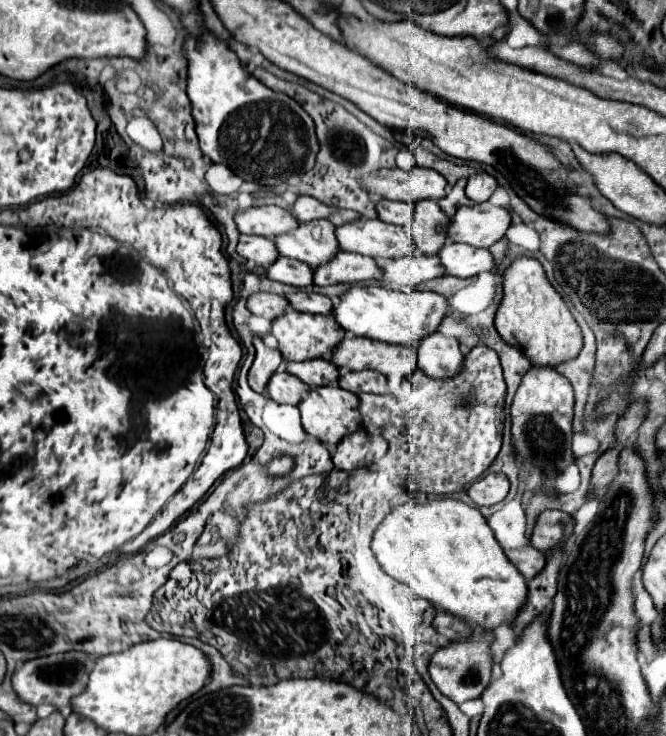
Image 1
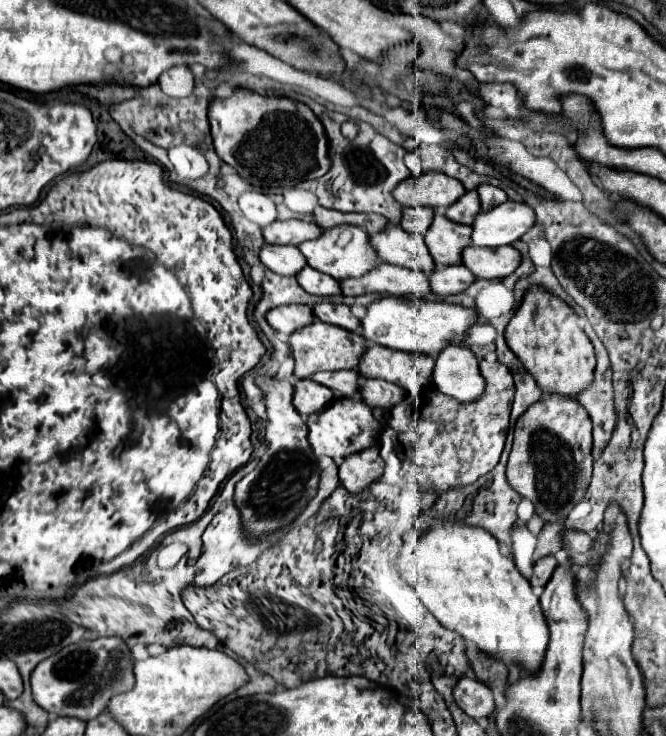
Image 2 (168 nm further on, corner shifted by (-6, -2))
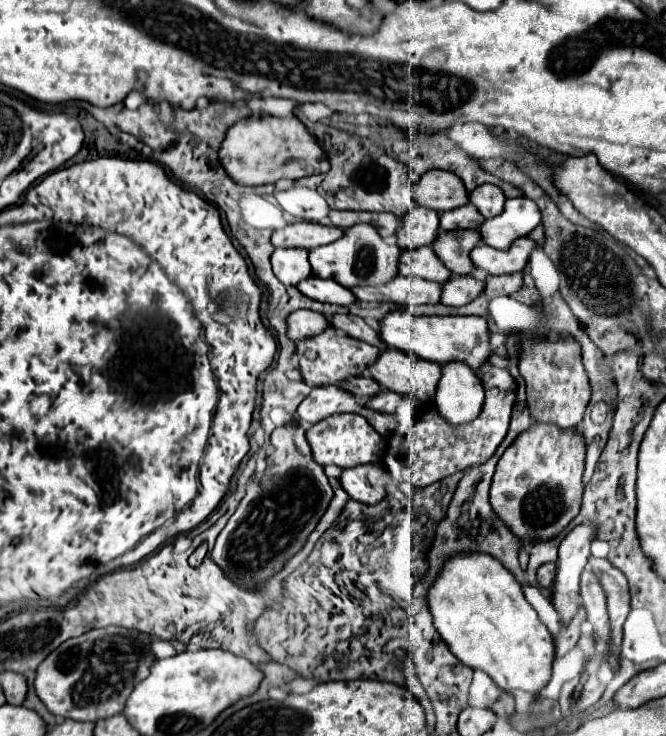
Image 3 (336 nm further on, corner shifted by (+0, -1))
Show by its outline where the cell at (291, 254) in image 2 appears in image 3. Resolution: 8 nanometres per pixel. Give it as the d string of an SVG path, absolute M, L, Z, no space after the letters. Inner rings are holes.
M276 249L272 253L272 269L280 283L294 287L312 275L306 249Z

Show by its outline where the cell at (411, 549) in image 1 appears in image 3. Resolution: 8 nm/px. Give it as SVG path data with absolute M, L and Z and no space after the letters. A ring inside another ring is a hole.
M458 555L450 559L444 567L444 573L438 575L436 583L428 591L428 605L434 617L434 627L438 629L450 651L470 669L480 669L490 675L502 691L512 693L520 689L536 697L548 685L556 649L554 637L540 623L536 611L526 601L514 575L508 575L508 571L504 571L504 567L496 563L496 559L490 559L490 555Z

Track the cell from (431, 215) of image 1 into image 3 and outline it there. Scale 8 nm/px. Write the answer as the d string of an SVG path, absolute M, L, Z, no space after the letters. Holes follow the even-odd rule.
M478 229L472 231L440 231L440 239L432 249L444 261L444 265L456 275L470 275L476 267L470 261L470 251L482 243Z

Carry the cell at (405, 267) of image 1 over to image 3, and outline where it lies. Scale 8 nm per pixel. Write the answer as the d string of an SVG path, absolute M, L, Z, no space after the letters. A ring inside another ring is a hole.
M454 275L442 287L442 303L450 307L460 307L480 297L482 291L484 291L484 281L478 281L472 275L464 275L464 277Z

